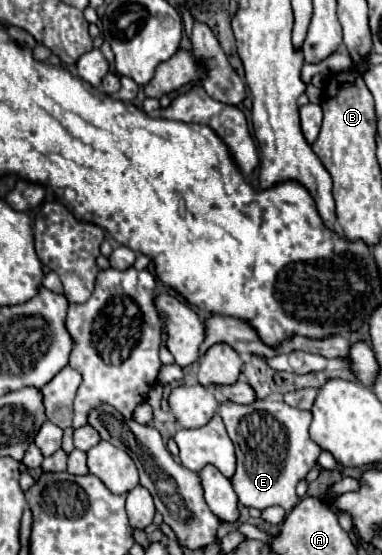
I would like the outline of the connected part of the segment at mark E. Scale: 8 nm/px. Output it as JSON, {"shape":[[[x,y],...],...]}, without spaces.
{"shape":[[[225,400],[219,404],[219,416],[227,426],[237,454],[237,470],[231,476],[231,484],[239,504],[259,510],[279,504],[289,512],[299,502],[295,494],[297,482],[307,476],[321,452],[309,436],[311,412],[287,406],[285,402],[257,400],[243,406]]]}

